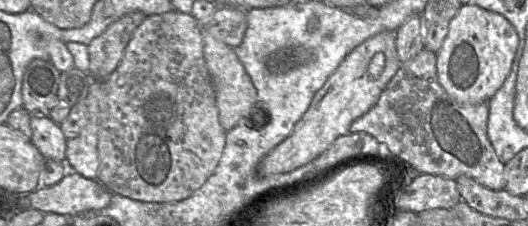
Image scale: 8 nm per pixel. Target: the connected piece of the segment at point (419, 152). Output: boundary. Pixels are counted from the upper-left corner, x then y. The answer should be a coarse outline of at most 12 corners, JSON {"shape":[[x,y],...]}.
{"shape":[[423,48],[353,121],[411,172],[490,190],[488,102],[463,105]]}

